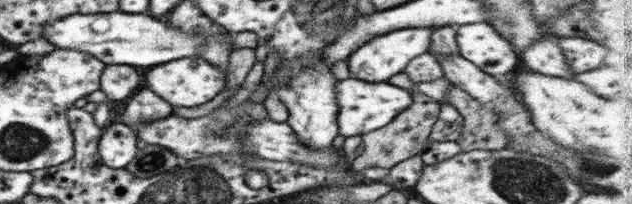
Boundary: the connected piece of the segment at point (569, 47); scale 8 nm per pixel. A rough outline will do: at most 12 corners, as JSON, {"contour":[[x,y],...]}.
{"contour":[[567,36],[558,38],[569,67],[579,73],[605,63],[601,45]]}

